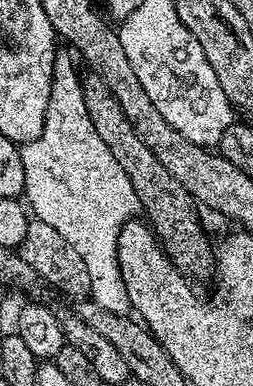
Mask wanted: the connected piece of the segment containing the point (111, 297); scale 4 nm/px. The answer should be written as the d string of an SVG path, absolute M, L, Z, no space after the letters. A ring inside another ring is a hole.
M58 51L54 55L52 91L48 95L44 127L35 141L25 142L20 149L24 167L24 201L37 220L48 223L48 227L56 227L56 231L60 231L60 235L64 235L64 239L76 247L80 259L84 259L90 280L89 300L104 307L104 311L126 315L131 312L131 307L118 266L118 236L122 224L139 212L138 196L136 191L132 191L128 175L124 175L124 167L112 159L112 151L108 151L108 147L104 147L104 139L96 135L92 119L88 119L88 109L84 107L82 77L74 66L75 58L69 52L66 53Z

